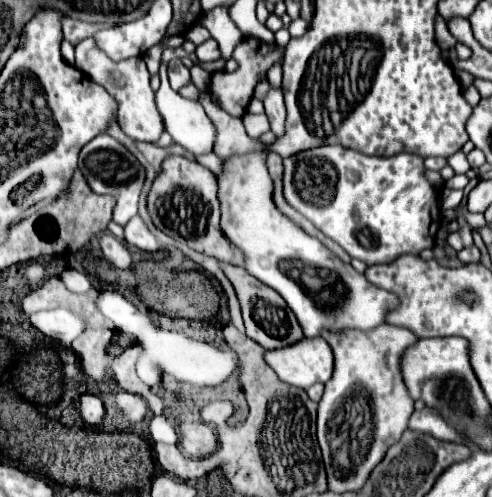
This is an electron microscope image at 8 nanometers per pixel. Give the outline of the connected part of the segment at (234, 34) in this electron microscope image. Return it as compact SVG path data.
M216 6L214 10L206 12L202 16L202 25L207 28L212 38L219 45L221 58L230 58L232 50L242 42L244 34L238 30L238 26L234 24L234 20L228 14L228 6Z

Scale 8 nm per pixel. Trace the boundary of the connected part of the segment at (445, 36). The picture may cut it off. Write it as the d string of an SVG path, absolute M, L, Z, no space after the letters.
M440 15L436 17L435 34L436 41L442 50L448 50L457 43L457 40L451 35L446 26L446 22Z

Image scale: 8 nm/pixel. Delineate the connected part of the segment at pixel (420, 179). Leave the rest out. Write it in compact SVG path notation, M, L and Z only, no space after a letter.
M342 144L298 152L284 158L284 198L352 258L368 266L390 264L402 254L432 248L441 222L438 192L426 178L424 158L408 152L390 158L366 156Z

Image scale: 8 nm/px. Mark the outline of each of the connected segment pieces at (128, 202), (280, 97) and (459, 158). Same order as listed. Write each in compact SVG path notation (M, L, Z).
M100 134L92 138L80 152L80 164L78 168L86 176L90 188L96 194L112 194L116 196L116 208L114 208L114 222L120 226L126 226L126 222L138 214L138 198L146 182L146 170L138 162L138 158L116 138L108 134Z
M270 86L266 98L264 98L266 116L270 120L270 128L276 136L284 134L284 120L286 120L286 108L284 108L284 94L282 88Z
M456 152L454 156L448 158L448 164L456 170L456 174L466 174L470 170L470 164L462 152Z

